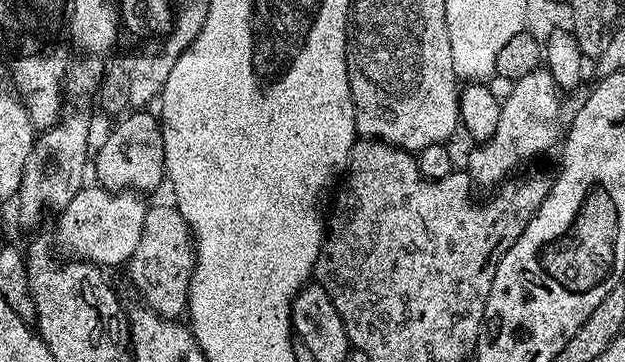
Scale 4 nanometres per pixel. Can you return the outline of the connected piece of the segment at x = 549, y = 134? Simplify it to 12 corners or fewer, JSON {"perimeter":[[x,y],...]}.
{"perimeter":[[546,67],[510,86],[497,131],[467,157],[476,186],[499,187],[551,149],[561,90]]}

